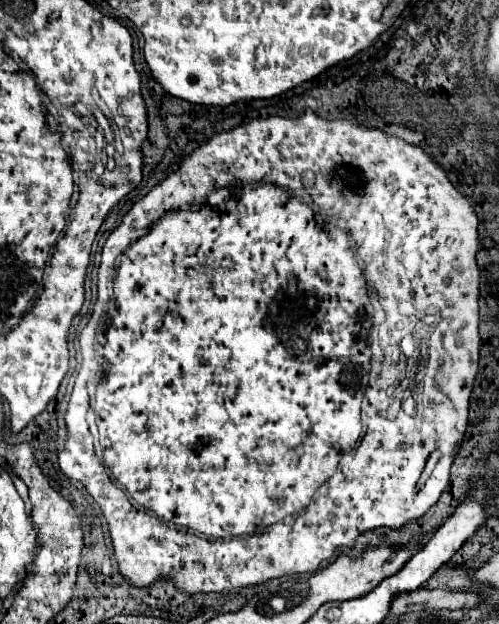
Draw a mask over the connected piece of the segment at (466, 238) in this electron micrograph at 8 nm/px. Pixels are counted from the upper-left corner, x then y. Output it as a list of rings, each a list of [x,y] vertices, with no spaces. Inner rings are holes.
[[[306,109],[306,113],[304,113],[304,115],[302,115],[302,117],[298,117],[298,119],[284,119],[284,117],[268,117],[268,119],[256,119],[256,121],[250,121],[250,123],[242,123],[242,125],[238,125],[238,127],[234,127],[234,129],[230,129],[230,131],[224,131],[224,133],[216,133],[216,135],[214,135],[214,137],[212,137],[212,139],[210,139],[210,141],[208,141],[208,143],[204,143],[204,145],[200,145],[200,147],[198,147],[198,149],[196,149],[196,151],[192,151],[192,153],[190,153],[190,155],[186,155],[186,157],[184,157],[184,159],[182,159],[182,163],[180,163],[180,167],[178,167],[178,171],[174,171],[174,173],[172,173],[172,175],[170,175],[170,177],[166,177],[166,179],[164,179],[164,181],[162,181],[162,183],[160,183],[160,185],[156,185],[156,187],[154,187],[154,189],[152,189],[152,191],[150,191],[150,193],[148,193],[148,195],[144,195],[144,197],[142,197],[142,199],[140,199],[140,201],[138,201],[138,203],[134,203],[134,205],[132,205],[132,209],[130,209],[130,211],[128,211],[128,213],[126,213],[126,215],[124,215],[124,219],[122,219],[122,223],[120,223],[120,225],[118,225],[118,227],[116,227],[116,229],[114,229],[114,231],[112,231],[112,233],[110,233],[110,237],[108,237],[108,239],[106,239],[106,243],[104,243],[104,249],[102,249],[102,261],[100,261],[100,269],[98,269],[98,279],[97,279],[97,283],[98,283],[98,298],[97,298],[97,301],[96,301],[96,304],[95,304],[95,306],[94,306],[94,308],[93,308],[93,311],[92,311],[92,313],[91,313],[91,314],[90,314],[90,317],[89,317],[89,319],[88,319],[88,320],[87,320],[87,322],[86,322],[86,324],[82,324],[82,323],[81,323],[81,322],[80,322],[80,323],[79,323],[79,324],[80,324],[80,325],[78,325],[78,326],[84,326],[84,329],[82,329],[82,330],[81,330],[81,332],[80,332],[80,333],[79,333],[79,334],[77,334],[77,333],[78,333],[78,332],[70,332],[70,330],[69,330],[69,336],[68,336],[68,347],[69,347],[69,355],[70,355],[70,359],[71,359],[71,363],[77,363],[77,366],[78,366],[78,371],[79,371],[79,374],[78,374],[78,376],[77,376],[77,377],[76,377],[76,385],[74,385],[74,391],[72,391],[72,397],[70,397],[70,403],[68,403],[68,411],[66,411],[66,417],[64,417],[64,423],[66,423],[66,445],[64,445],[64,451],[62,451],[62,453],[60,453],[60,455],[58,455],[58,461],[60,461],[60,471],[62,471],[62,473],[64,473],[64,475],[66,475],[66,477],[70,477],[70,479],[74,479],[74,481],[80,481],[80,483],[82,483],[82,485],[84,485],[84,487],[86,487],[86,491],[88,491],[88,493],[90,493],[90,495],[92,495],[92,499],[94,499],[94,501],[96,501],[96,503],[98,503],[98,505],[100,505],[100,509],[102,509],[102,513],[104,513],[104,517],[106,517],[106,521],[108,521],[108,531],[110,531],[110,539],[112,539],[112,545],[114,545],[114,557],[116,557],[116,561],[118,561],[118,571],[120,571],[120,575],[122,575],[122,577],[124,577],[124,579],[126,579],[126,581],[128,581],[128,583],[130,583],[130,585],[132,585],[132,587],[140,587],[140,589],[144,589],[144,587],[150,587],[150,585],[152,585],[152,583],[154,583],[154,581],[158,581],[158,579],[170,579],[170,581],[172,581],[172,583],[174,583],[174,587],[176,587],[176,589],[180,589],[180,591],[184,591],[184,593],[188,593],[188,595],[198,595],[198,593],[222,593],[222,591],[228,591],[228,589],[240,589],[240,587],[248,587],[248,585],[256,585],[256,583],[264,583],[264,581],[268,581],[268,579],[276,579],[276,577],[284,577],[284,575],[294,575],[294,573],[308,573],[308,571],[316,571],[316,569],[318,569],[318,567],[320,567],[320,563],[324,563],[324,561],[328,561],[328,559],[330,559],[330,557],[332,557],[332,555],[334,555],[334,553],[336,553],[336,549],[342,549],[342,547],[348,547],[348,549],[352,549],[352,547],[354,547],[354,543],[356,543],[356,539],[358,539],[358,535],[362,535],[362,533],[368,533],[368,531],[374,531],[374,529],[380,529],[380,527],[390,527],[390,529],[400,529],[400,527],[402,527],[402,525],[406,525],[406,523],[410,523],[410,521],[416,521],[416,519],[420,519],[420,517],[422,517],[422,515],[424,515],[424,513],[426,513],[426,511],[428,511],[428,509],[430,509],[430,507],[432,507],[432,505],[436,505],[436,501],[438,501],[438,499],[440,499],[440,495],[442,495],[442,491],[444,491],[444,489],[446,489],[446,487],[448,487],[448,483],[450,483],[450,467],[452,467],[452,463],[454,463],[454,457],[456,457],[456,453],[458,453],[458,449],[460,449],[460,443],[462,443],[462,439],[464,439],[464,433],[466,433],[466,427],[468,427],[468,401],[470,401],[470,393],[472,393],[472,387],[474,387],[474,379],[476,379],[476,375],[478,375],[478,361],[480,361],[480,333],[478,333],[478,323],[480,323],[480,317],[478,317],[478,311],[480,311],[480,307],[478,307],[478,283],[480,283],[480,269],[478,269],[478,265],[476,265],[476,251],[478,251],[478,217],[476,217],[476,211],[474,211],[474,207],[472,207],[472,203],[470,203],[470,201],[468,201],[468,197],[464,197],[464,195],[462,195],[462,193],[460,193],[460,191],[458,191],[458,189],[456,189],[456,187],[454,187],[454,185],[452,185],[452,181],[450,181],[450,179],[448,179],[448,175],[446,175],[446,171],[444,171],[444,169],[442,169],[442,167],[440,167],[440,165],[438,165],[438,161],[436,161],[436,159],[434,159],[434,157],[430,157],[430,155],[428,155],[428,153],[426,153],[426,151],[424,151],[424,149],[422,149],[422,147],[416,147],[416,145],[410,145],[410,143],[406,143],[406,141],[404,141],[404,139],[400,139],[400,137],[394,137],[394,135],[388,135],[388,133],[384,133],[384,131],[380,131],[380,129],[372,129],[372,127],[364,127],[364,125],[360,125],[360,123],[356,123],[356,121],[348,121],[348,119],[334,119],[334,121],[326,121],[326,119],[322,119],[322,117],[318,117],[318,115],[316,115],[316,113],[314,113],[314,111],[310,111],[310,109]],[[304,171],[314,171],[314,175],[316,175],[316,185],[314,185],[314,187],[312,187],[312,189],[308,189],[308,184],[304,184],[304,183],[302,183],[302,173],[304,173]],[[236,181],[264,181],[264,183],[238,183],[238,185],[232,185],[232,183],[236,183]],[[371,287],[372,287],[372,289],[374,289],[374,291],[376,291],[376,295],[378,295],[378,300],[377,300],[377,299],[373,299],[373,298],[372,298],[372,297],[373,297],[373,293],[372,293],[372,290],[371,290]],[[380,303],[382,303],[382,305],[384,305],[384,309],[386,309],[386,323],[384,323],[384,325],[382,325],[382,331],[380,331],[380,341],[379,341],[379,336],[378,336],[378,331],[370,331],[370,330],[371,330],[371,328],[372,328],[372,326],[373,326],[373,319],[372,319],[372,316],[373,316],[373,314],[374,314],[374,313],[375,313],[375,312],[376,312],[376,311],[374,311],[374,310],[376,310],[376,309],[380,309],[380,305],[381,305],[381,304],[380,304]],[[418,311],[422,311],[422,313],[424,313],[424,315],[426,315],[426,317],[424,317],[424,321],[420,321],[420,319],[418,319]],[[380,343],[382,343],[382,347],[384,347],[384,351],[386,351],[386,359],[384,359],[384,363],[382,363],[382,371],[380,371],[380,377],[378,377],[378,379],[374,379],[374,385],[376,385],[376,389],[378,389],[378,397],[380,397],[380,399],[378,399],[378,403],[372,403],[372,407],[370,407],[370,411],[366,411],[366,413],[364,413],[364,419],[362,419],[362,421],[364,421],[364,437],[362,437],[362,439],[360,439],[360,433],[362,433],[362,425],[360,425],[360,403],[362,403],[362,399],[364,399],[364,395],[366,395],[366,389],[368,389],[368,381],[370,381],[370,363],[372,363],[372,348],[376,348],[376,347],[381,347],[381,345],[380,345]],[[116,483],[118,483],[118,485],[120,485],[120,487],[122,487],[122,488],[123,488],[123,489],[125,489],[125,491],[126,491],[126,492],[127,492],[127,493],[128,493],[128,494],[129,494],[129,495],[130,495],[130,496],[131,496],[131,497],[132,497],[132,499],[134,499],[134,501],[136,501],[136,503],[138,503],[138,505],[140,505],[140,507],[144,507],[144,509],[146,509],[146,511],[150,511],[150,513],[154,513],[154,515],[148,515],[148,513],[146,513],[146,511],[138,511],[138,509],[134,509],[134,507],[132,507],[132,503],[130,503],[130,499],[128,499],[128,495],[126,495],[126,493],[124,493],[124,491],[122,491],[122,489],[118,489],[118,487],[116,487]]]

